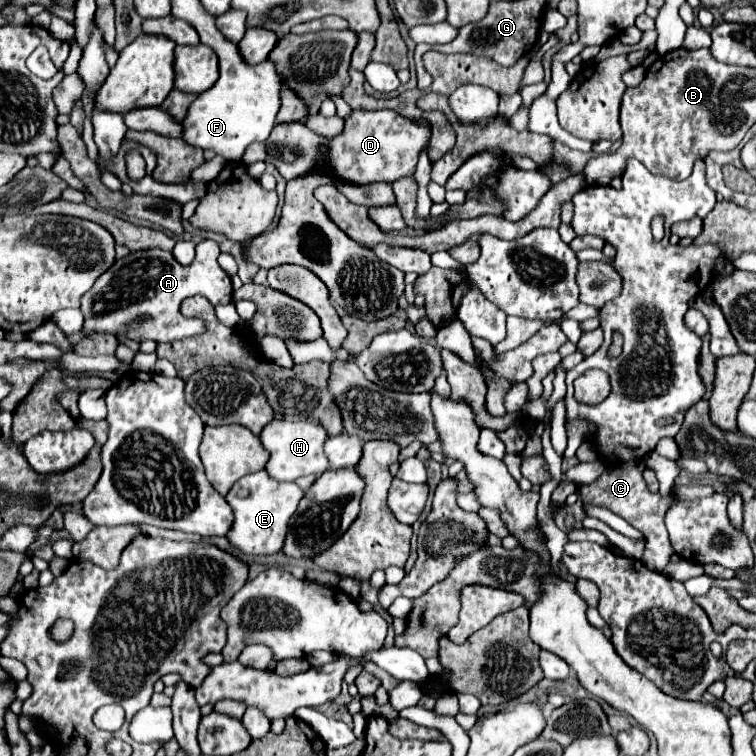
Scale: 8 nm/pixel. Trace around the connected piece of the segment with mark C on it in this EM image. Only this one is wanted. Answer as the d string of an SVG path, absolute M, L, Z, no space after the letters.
M643 459L609 465L599 475L597 481L593 481L589 485L579 485L579 495L581 495L581 499L585 503L601 505L601 507L611 509L615 515L623 517L631 527L641 531L645 535L646 543L642 557L643 563L651 571L663 572L665 566L669 563L669 557L675 553L669 539L667 527L665 527L665 513L677 499L673 495L661 497L659 493L651 493L647 489L647 483L645 483L641 473L643 473Z

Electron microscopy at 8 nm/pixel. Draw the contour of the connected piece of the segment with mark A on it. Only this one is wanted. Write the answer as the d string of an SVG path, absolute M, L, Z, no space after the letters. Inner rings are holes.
M203 239L197 243L197 255L191 265L181 265L173 253L163 249L145 249L133 251L123 259L117 259L115 265L95 281L91 291L81 299L81 311L85 315L85 325L79 333L69 335L71 343L81 341L87 333L105 331L105 333L125 333L135 341L153 339L153 341L175 341L207 331L205 321L187 319L181 315L179 305L189 295L203 295L211 303L229 303L233 295L229 275L219 267L219 245L215 241ZM149 315L149 321L139 317Z

